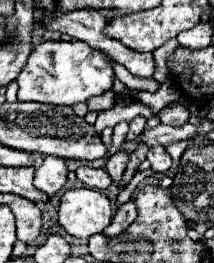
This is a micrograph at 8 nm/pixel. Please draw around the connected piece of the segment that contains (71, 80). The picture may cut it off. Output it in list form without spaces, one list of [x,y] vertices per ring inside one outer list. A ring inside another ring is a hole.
[[[45,40],[33,48],[29,62],[21,70],[17,84],[21,102],[43,102],[55,106],[73,106],[77,102],[87,102],[91,96],[99,96],[113,86],[113,66],[111,60],[99,50],[91,50],[85,42],[63,42]]]

